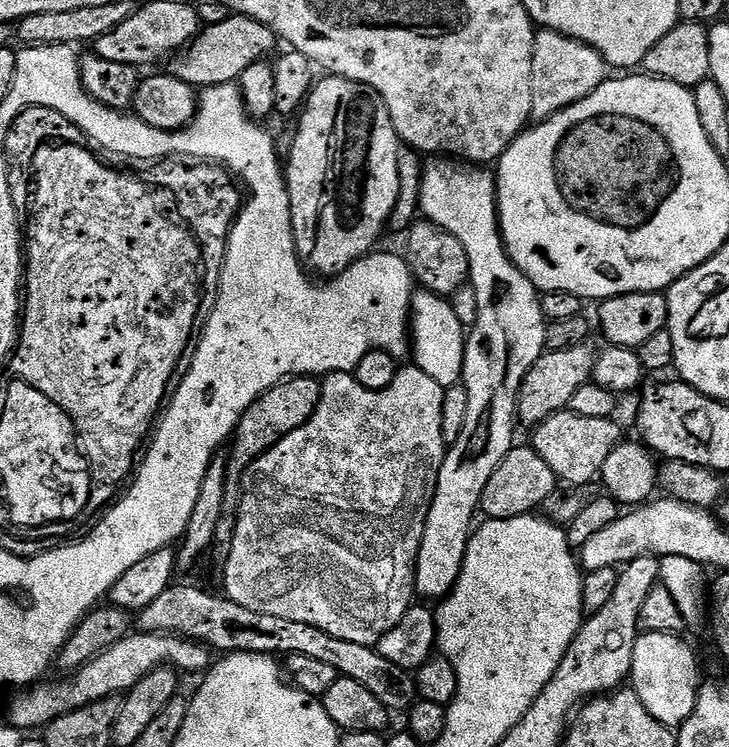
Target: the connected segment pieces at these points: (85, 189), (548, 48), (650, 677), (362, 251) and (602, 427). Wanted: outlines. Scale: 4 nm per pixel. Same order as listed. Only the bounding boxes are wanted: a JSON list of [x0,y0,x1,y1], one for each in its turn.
[[10,142,202,526],[532,30,606,120],[630,632,702,730],[286,75,402,278],[530,410,622,485]]

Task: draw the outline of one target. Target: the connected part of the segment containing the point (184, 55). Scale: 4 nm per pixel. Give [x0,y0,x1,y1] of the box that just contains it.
[166,14,278,90]

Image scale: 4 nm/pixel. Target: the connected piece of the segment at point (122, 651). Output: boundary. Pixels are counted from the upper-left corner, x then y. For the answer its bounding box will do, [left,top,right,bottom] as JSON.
[7,631,210,730]

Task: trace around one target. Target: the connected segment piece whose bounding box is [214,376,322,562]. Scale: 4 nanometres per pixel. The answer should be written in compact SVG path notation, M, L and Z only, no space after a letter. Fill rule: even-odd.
M293 376L281 384L276 384L266 394L257 398L242 414L238 422L234 437L230 442L232 452L228 457L228 470L226 472L226 502L222 502L222 518L218 518L214 556L224 562L228 559L230 550L234 546L234 530L236 519L240 513L240 484L244 475L257 458L264 452L270 451L286 434L298 430L318 410L318 402L322 398L321 381L315 376Z

